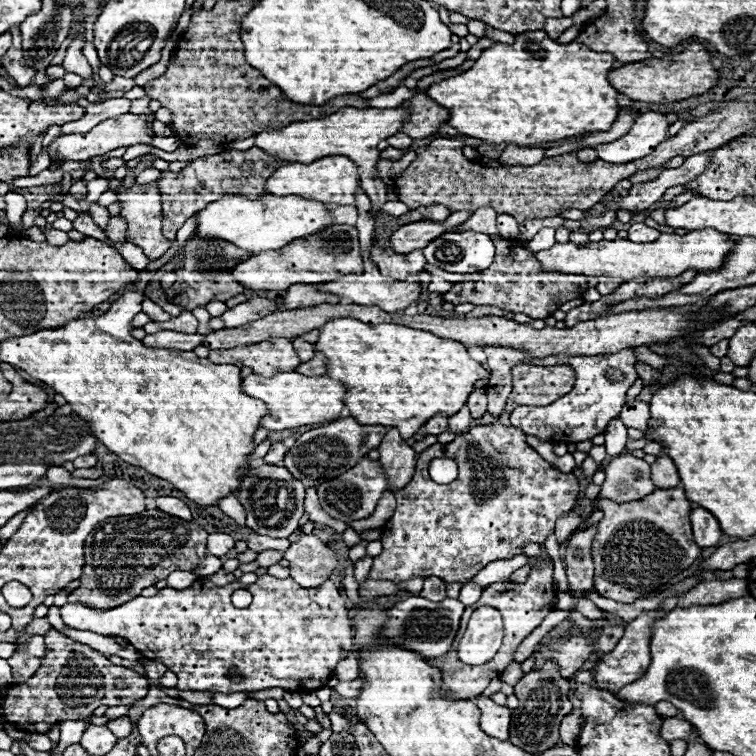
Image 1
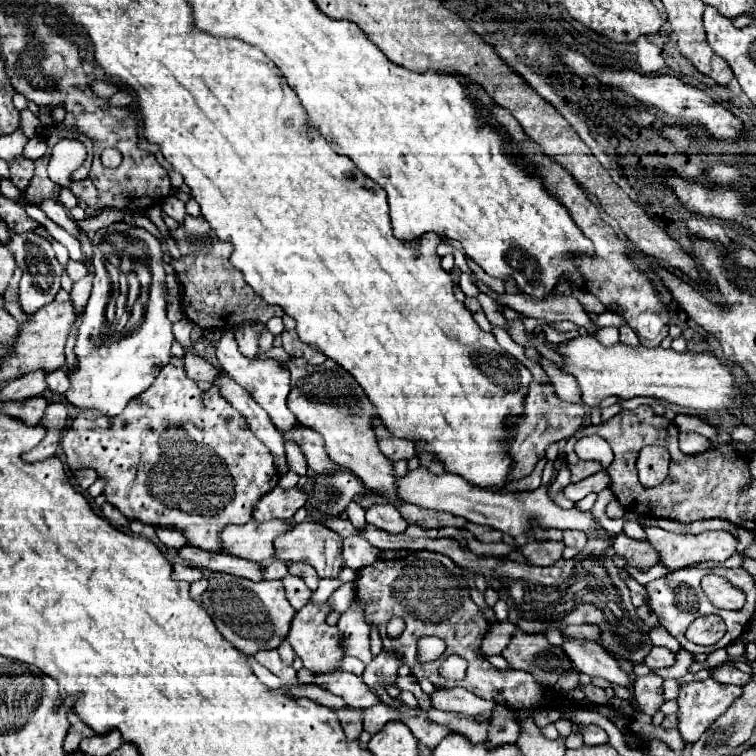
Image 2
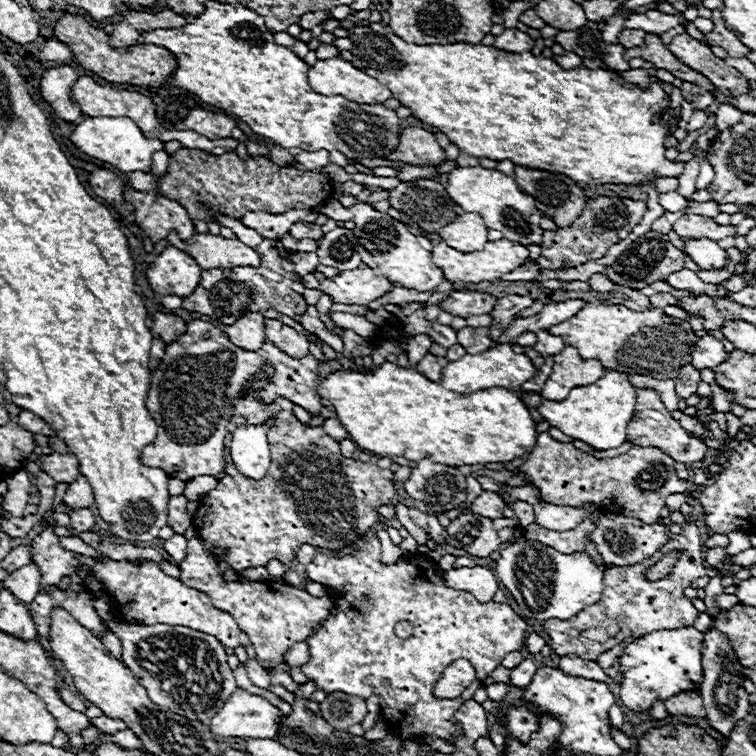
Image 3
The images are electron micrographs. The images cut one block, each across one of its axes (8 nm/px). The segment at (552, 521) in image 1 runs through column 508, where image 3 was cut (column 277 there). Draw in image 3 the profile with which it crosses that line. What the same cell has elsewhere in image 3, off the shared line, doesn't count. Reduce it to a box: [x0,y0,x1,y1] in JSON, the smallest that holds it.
[194,362,396,572]

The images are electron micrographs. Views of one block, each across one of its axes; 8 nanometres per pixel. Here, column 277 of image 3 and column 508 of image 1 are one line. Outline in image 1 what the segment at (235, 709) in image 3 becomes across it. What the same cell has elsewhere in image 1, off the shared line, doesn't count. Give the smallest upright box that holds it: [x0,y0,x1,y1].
[476,696,512,740]

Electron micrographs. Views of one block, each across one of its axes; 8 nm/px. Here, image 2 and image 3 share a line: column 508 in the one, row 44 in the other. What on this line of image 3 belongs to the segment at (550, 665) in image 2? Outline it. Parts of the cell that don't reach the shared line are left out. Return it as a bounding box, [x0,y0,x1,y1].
[624,34,714,88]

